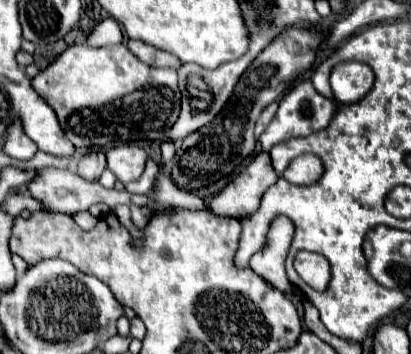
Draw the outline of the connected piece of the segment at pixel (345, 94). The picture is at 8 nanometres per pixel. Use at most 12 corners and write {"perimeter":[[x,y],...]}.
{"perimeter":[[344,61],[332,69],[340,103],[360,101],[372,89],[366,63]]}

